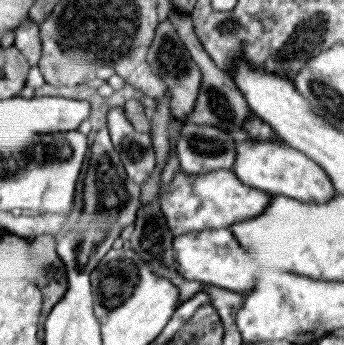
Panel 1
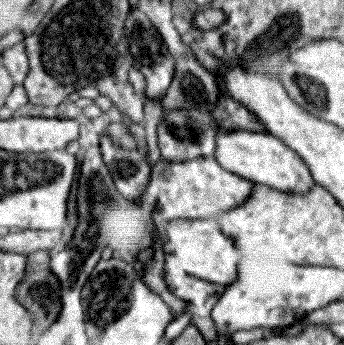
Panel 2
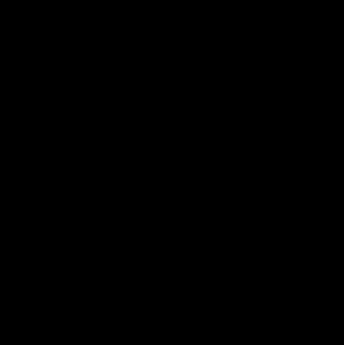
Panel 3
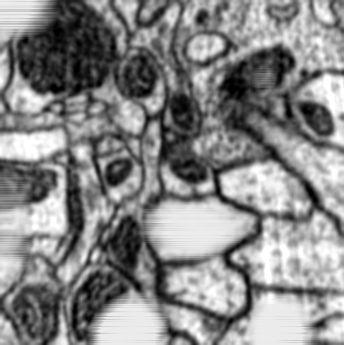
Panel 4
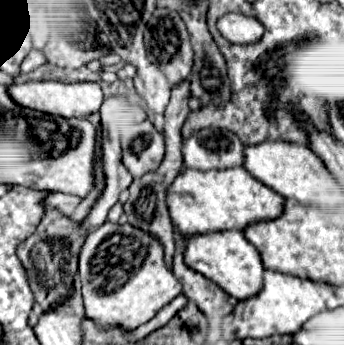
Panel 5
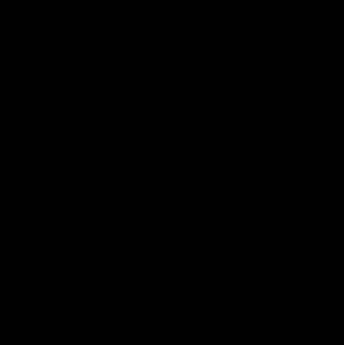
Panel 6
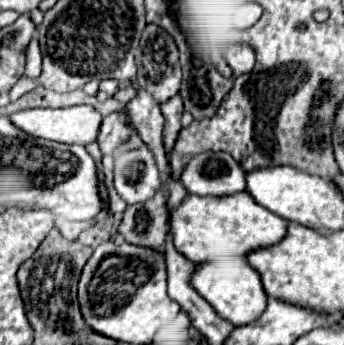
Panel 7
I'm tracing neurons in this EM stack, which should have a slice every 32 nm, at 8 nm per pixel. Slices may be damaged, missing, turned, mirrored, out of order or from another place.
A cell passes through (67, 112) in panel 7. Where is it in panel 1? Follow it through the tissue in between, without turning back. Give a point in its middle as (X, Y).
(44, 114)

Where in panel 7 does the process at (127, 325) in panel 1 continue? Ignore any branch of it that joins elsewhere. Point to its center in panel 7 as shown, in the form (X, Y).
(123, 294)

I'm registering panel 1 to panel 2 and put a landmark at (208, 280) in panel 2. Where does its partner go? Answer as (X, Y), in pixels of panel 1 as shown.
(231, 289)

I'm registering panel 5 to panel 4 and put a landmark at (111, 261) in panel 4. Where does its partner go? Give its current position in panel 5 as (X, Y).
(130, 224)

